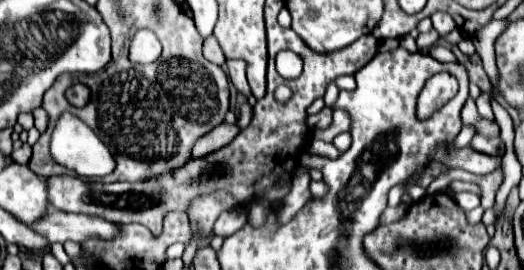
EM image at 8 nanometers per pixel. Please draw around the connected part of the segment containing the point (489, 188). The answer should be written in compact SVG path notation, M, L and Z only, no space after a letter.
M496 169L490 175L482 175L482 177L476 175L476 177L478 179L474 179L474 183L478 183L482 187L481 206L484 210L490 209L495 203L496 189L502 183L502 169Z

